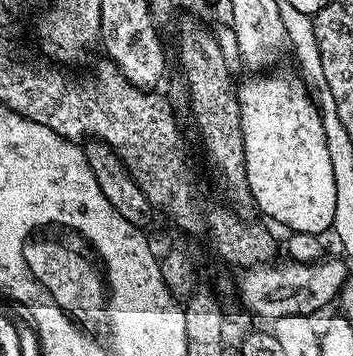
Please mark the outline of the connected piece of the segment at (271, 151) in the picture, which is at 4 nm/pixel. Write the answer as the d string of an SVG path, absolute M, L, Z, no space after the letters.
M275 73L251 77L255 79L240 82L237 87L241 105L241 133L245 133L245 169L249 173L251 196L258 210L276 219L281 226L288 227L288 232L322 236L323 231L332 230L335 221L337 185L333 181L333 161L329 157L319 108L308 88L298 78L271 74Z

